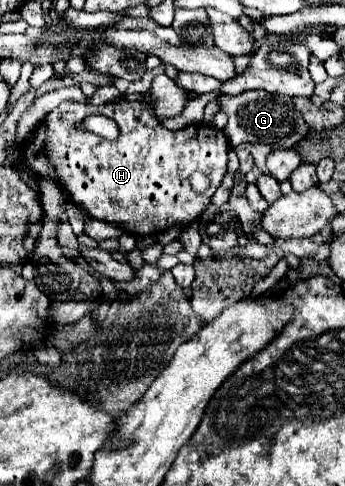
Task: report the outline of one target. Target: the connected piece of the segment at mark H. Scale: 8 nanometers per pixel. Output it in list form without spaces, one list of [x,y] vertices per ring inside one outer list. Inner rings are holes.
[[[65,101],[51,113],[47,113],[45,121],[37,125],[31,135],[31,143],[23,149],[23,163],[37,177],[49,177],[57,181],[65,193],[69,193],[79,207],[83,207],[91,217],[105,223],[119,223],[127,233],[135,237],[157,235],[171,227],[183,225],[183,231],[205,211],[211,203],[213,193],[221,185],[227,173],[227,149],[229,141],[223,131],[217,133],[213,125],[197,123],[187,125],[179,131],[169,131],[155,117],[151,107],[141,103],[125,103],[127,107],[119,109],[119,139],[107,141],[89,131],[79,131],[75,125],[85,119],[89,113],[95,113],[97,107]],[[193,171],[203,171],[211,179],[211,187],[207,193],[197,195],[189,185],[189,175]]]

